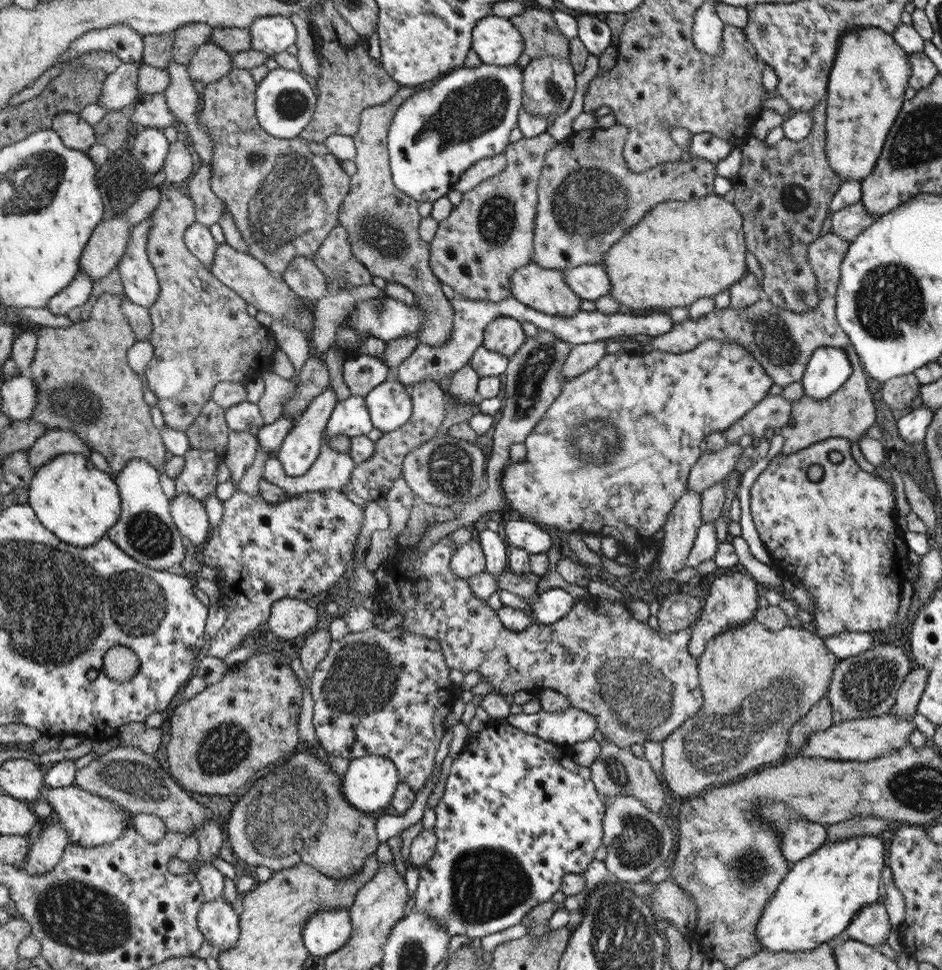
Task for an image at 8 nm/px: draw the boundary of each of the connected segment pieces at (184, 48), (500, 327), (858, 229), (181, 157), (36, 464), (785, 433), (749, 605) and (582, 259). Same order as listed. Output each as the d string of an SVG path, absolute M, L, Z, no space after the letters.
M187 24L175 30L173 62L187 66L199 46L209 42L213 28L209 24Z
M497 316L483 332L483 346L487 350L501 352L503 356L513 356L527 340L519 320L509 316Z
M857 202L857 204L845 206L837 210L835 214L831 214L829 222L831 222L829 232L837 232L841 238L845 238L851 244L865 228L877 222L877 216L869 214L867 208L861 202Z
M171 142L167 158L163 162L163 174L167 180L167 186L177 186L179 182L185 182L193 172L193 158L187 150L185 142Z
M49 430L29 448L29 466L31 470L39 470L43 464L49 464L49 460L65 454L91 454L91 450L75 432Z
M845 348L851 364L853 364L853 372L849 376L849 380L837 388L837 392L833 392L829 398L825 400L813 400L809 396L801 396L799 400L791 402L791 416L789 416L789 422L787 426L781 428L781 438L783 438L783 448L779 452L779 456L791 456L795 452L803 452L807 446L813 446L813 444L821 444L825 440L847 440L847 442L853 442L851 448L849 448L849 454L851 458L855 460L855 464L867 472L867 474L877 474L877 470L885 470L889 472L891 476L891 482L893 482L893 488L895 488L895 510L897 510L897 516L907 516L911 512L911 506L907 502L907 496L905 496L905 486L903 486L903 480L899 476L899 470L895 468L895 462L885 458L881 466L871 466L863 460L861 452L859 452L859 444L855 444L855 440L865 432L869 430L869 426L875 422L875 412L873 412L873 404L871 404L871 396L869 396L869 390L867 390L867 378L859 366L859 360L857 358L857 352L853 348Z
M725 572L723 576L705 580L705 602L703 602L697 622L691 626L693 632L691 632L691 640L689 640L689 652L693 652L693 656L701 656L705 652L707 644L711 640L715 640L717 636L721 636L723 632L745 626L755 618L755 612L759 608L755 584L757 582L753 578L749 578L741 572Z
M611 126L611 128L591 128L575 132L573 136L565 138L555 150L549 150L545 156L545 168L541 170L539 180L539 204L537 204L537 224L535 224L535 240L533 240L533 260L541 268L559 268L569 270L583 264L601 264L607 252L621 240L625 234L637 226L647 212L657 208L657 204L665 202L689 202L699 200L705 196L713 196L715 188L715 164L693 156L689 160L677 162L663 162L645 172L633 172L621 158L621 148L625 142L625 128Z

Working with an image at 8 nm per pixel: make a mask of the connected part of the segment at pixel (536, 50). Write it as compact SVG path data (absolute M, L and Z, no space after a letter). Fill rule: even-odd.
M525 10L523 14L513 16L511 22L525 38L525 54L531 60L549 56L553 60L569 62L569 40L557 30L551 10Z

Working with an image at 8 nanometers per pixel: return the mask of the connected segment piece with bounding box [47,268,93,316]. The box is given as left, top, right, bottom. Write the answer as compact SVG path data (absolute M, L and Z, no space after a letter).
M79 268L75 278L47 302L47 308L53 314L65 316L71 308L85 304L89 300L91 292L93 292L93 278L83 268Z

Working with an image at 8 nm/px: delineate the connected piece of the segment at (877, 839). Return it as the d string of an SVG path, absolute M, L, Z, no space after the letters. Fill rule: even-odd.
M851 836L845 840L831 840L825 842L823 848L807 856L805 860L795 862L777 894L771 898L765 914L761 916L761 924L757 926L757 940L763 952L811 952L825 942L835 942L837 938L845 936L845 928L853 924L857 912L869 904L879 902L879 880L881 870L885 866L885 836Z

